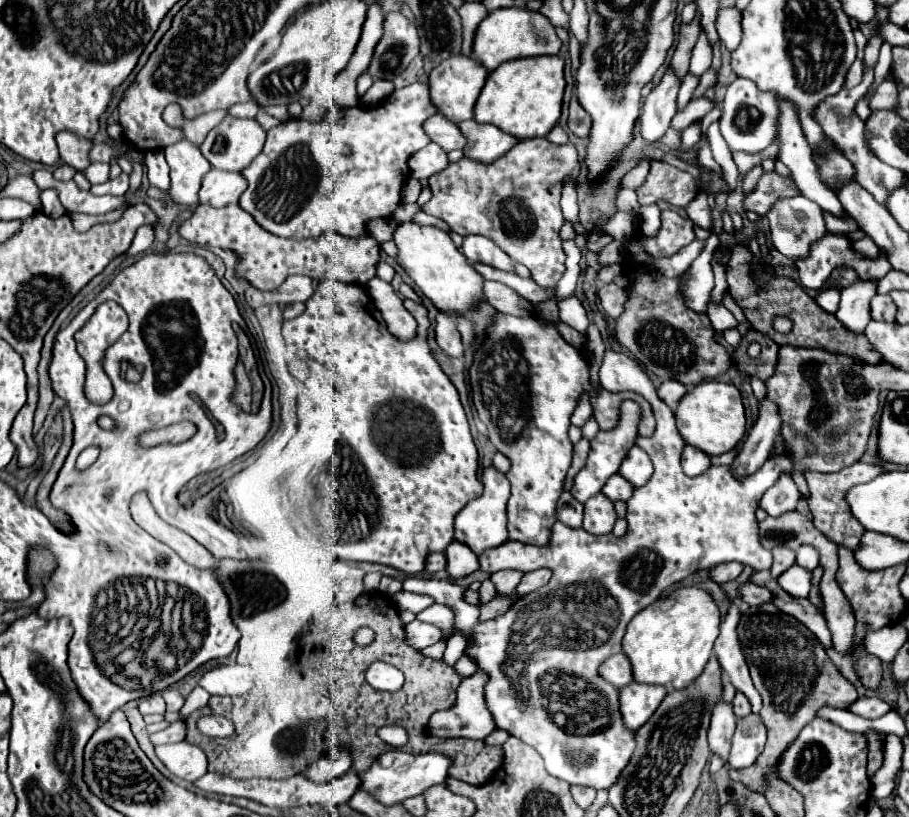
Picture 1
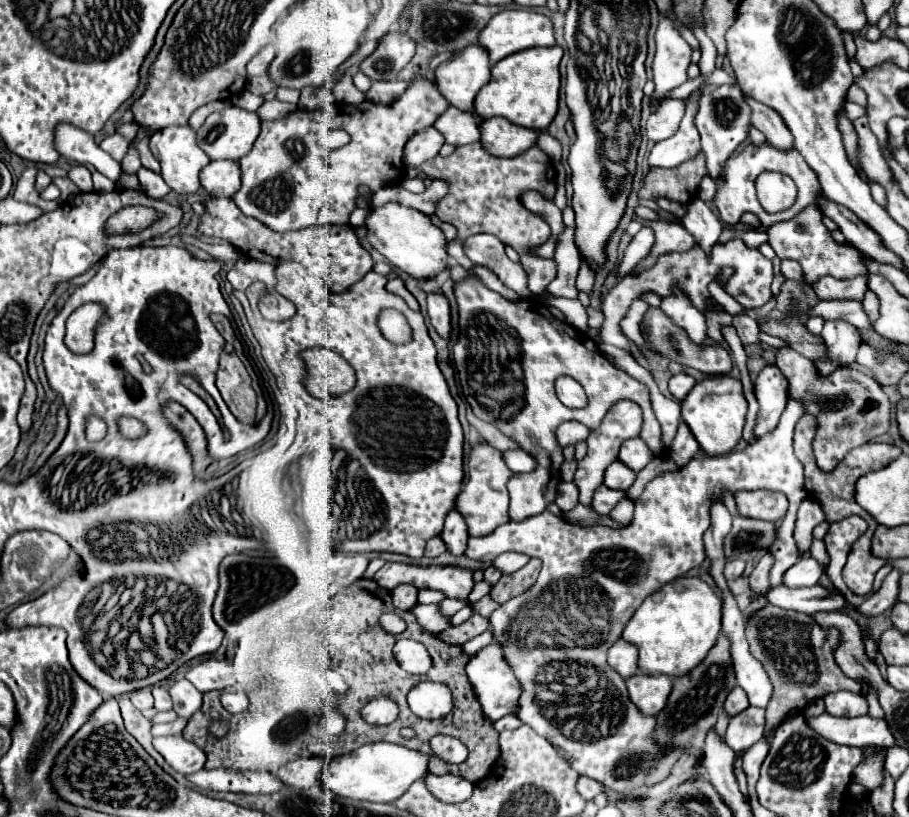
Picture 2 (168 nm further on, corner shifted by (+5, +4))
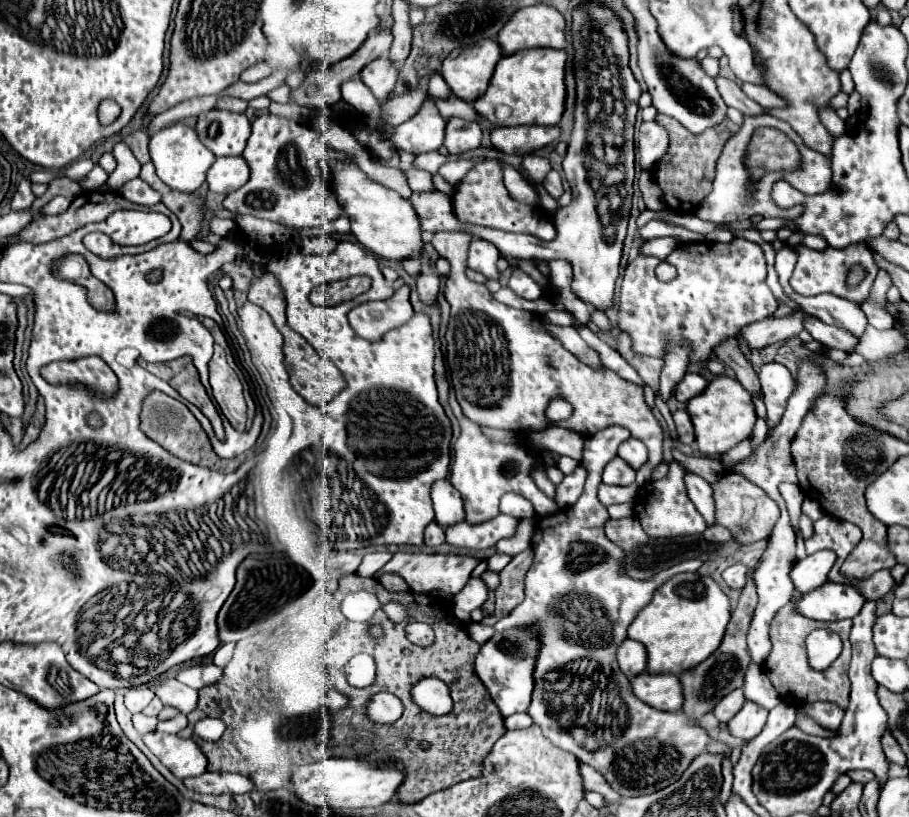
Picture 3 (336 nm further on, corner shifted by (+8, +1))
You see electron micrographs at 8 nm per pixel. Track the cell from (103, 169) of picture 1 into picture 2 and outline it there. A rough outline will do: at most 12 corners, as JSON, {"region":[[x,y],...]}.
{"region":[[74,164],[68,170],[68,178],[88,192],[88,168]]}

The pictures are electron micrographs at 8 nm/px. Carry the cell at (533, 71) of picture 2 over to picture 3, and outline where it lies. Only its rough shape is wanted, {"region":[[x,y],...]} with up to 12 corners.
{"region":[[559,49],[501,57],[473,107],[497,127],[557,125]]}

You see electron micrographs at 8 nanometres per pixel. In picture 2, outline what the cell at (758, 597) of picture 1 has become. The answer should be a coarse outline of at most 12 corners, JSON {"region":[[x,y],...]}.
{"region":[[820,584],[762,592],[770,604],[804,614],[844,608],[842,594]]}

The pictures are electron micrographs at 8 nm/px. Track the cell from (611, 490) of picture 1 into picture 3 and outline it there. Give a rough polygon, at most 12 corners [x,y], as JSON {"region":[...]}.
{"region":[[621,457],[607,463],[603,483],[631,485],[635,483],[635,469]]}

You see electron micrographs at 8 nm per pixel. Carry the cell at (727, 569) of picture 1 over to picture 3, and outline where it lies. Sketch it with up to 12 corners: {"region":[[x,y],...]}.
{"region":[[733,565],[723,571],[731,589],[743,589],[747,567]]}

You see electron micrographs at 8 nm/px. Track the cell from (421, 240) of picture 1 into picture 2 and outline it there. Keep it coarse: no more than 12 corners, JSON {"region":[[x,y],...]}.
{"region":[[400,204],[366,218],[370,244],[418,282],[450,268],[446,238]]}

